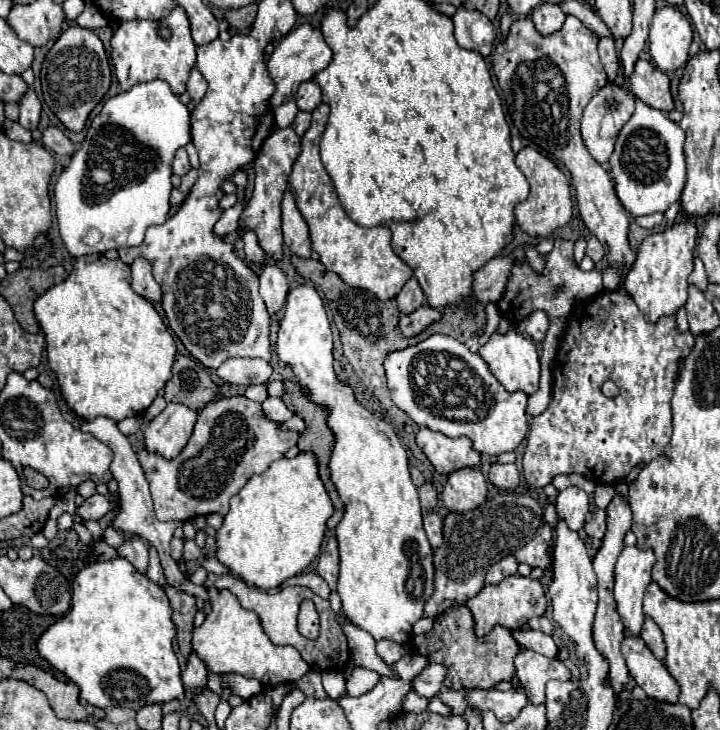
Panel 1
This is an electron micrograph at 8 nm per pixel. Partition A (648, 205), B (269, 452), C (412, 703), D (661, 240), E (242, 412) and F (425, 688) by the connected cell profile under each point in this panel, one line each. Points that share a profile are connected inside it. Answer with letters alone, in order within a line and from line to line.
A
B E
C
D
F

